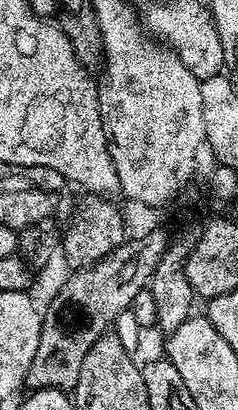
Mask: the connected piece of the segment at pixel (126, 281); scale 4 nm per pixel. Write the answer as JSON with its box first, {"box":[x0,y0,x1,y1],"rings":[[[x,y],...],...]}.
{"box":[24,236,166,392],"rings":[[[134,236],[96,264],[69,275],[71,278],[55,292],[50,307],[44,310],[40,344],[26,373],[24,386],[27,391],[73,392],[76,380],[80,380],[80,364],[84,364],[88,348],[113,327],[110,325],[122,313],[125,315],[129,311],[138,293],[147,289],[148,276],[156,269],[154,258],[160,258],[158,250],[166,249],[158,246],[158,242],[154,242],[154,246],[138,246]]]}

